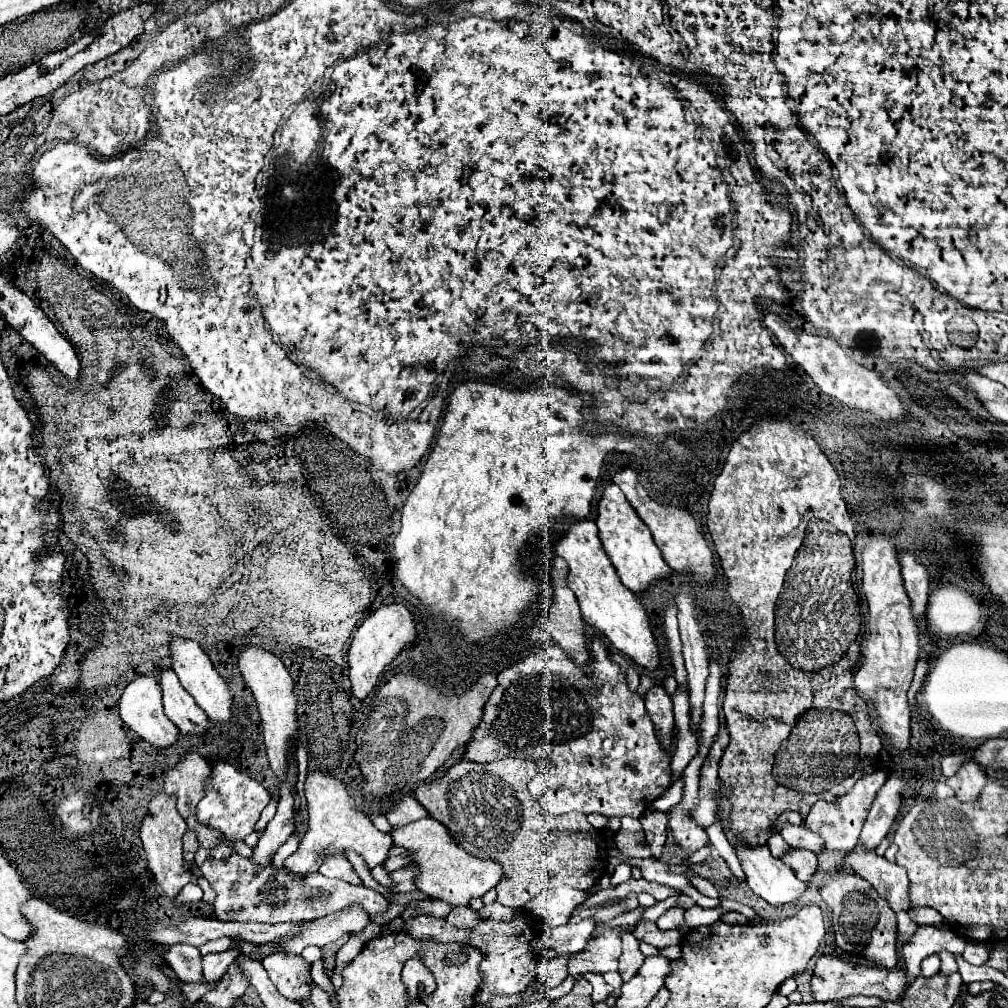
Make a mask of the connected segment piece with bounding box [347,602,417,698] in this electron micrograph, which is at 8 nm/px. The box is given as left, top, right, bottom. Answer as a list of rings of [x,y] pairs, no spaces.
[[[389,604],[389,606],[379,606],[375,612],[371,612],[365,622],[359,626],[351,648],[347,652],[347,662],[349,662],[349,680],[353,686],[353,694],[357,698],[365,698],[373,686],[377,684],[379,674],[385,670],[385,666],[397,656],[397,652],[415,640],[415,618],[403,604]]]

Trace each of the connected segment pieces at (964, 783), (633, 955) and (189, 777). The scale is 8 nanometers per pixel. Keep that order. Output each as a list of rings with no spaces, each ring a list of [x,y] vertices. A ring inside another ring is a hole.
[[[963,762],[955,774],[955,778],[949,778],[947,784],[955,790],[955,796],[959,800],[975,800],[979,796],[979,792],[983,790],[987,782],[987,776],[983,772],[983,768],[975,762]]]
[[[629,932],[621,934],[622,954],[619,958],[618,972],[621,972],[623,980],[629,980],[643,964],[645,956],[639,950],[639,940]]]
[[[185,752],[181,760],[165,772],[165,792],[177,796],[177,810],[183,818],[195,814],[197,802],[203,798],[203,780],[211,766],[195,752]]]

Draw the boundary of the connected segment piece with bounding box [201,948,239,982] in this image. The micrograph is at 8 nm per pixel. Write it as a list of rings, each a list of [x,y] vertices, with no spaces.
[[[225,950],[225,952],[217,952],[217,954],[207,954],[201,956],[201,966],[203,966],[203,976],[207,982],[211,980],[219,980],[223,976],[223,972],[229,968],[231,960],[235,960],[235,956],[239,954],[239,950]]]

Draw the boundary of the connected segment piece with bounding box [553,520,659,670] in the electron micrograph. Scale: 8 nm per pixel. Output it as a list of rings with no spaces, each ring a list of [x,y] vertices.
[[[573,520],[571,526],[555,540],[553,550],[557,556],[561,556],[567,566],[567,586],[575,592],[583,620],[591,626],[599,628],[611,644],[633,658],[639,666],[647,670],[655,670],[659,666],[659,650],[655,644],[655,636],[649,626],[647,612],[643,604],[637,600],[637,596],[623,586],[619,580],[613,564],[605,556],[605,550],[601,546],[601,540],[597,536],[597,526],[593,520]]]

